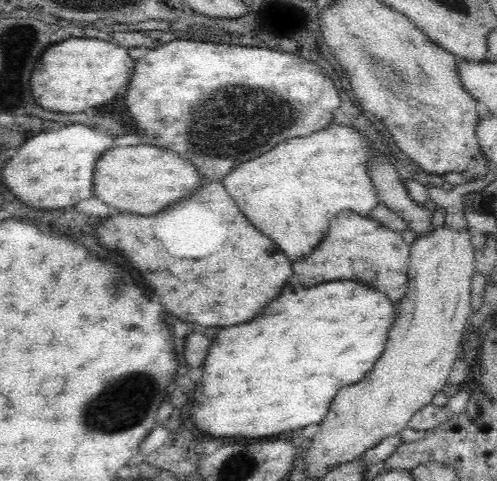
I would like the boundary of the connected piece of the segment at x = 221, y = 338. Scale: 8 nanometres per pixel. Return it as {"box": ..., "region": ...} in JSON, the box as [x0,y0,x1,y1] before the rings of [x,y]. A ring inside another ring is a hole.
{"box":[192,280,397,438],"region":[[[334,280],[314,288],[288,284],[280,296],[270,302],[266,312],[248,324],[222,328],[212,340],[202,366],[202,384],[194,398],[192,420],[196,428],[214,436],[266,438],[280,432],[294,431],[324,420],[336,392],[362,380],[384,352],[390,326],[397,313],[380,290],[368,288],[356,280]]]}

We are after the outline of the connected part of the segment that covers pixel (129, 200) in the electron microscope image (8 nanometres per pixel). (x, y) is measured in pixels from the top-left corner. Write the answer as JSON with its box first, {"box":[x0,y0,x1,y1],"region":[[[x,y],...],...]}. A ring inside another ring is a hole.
{"box":[94,144,204,216],"region":[[[152,144],[120,146],[100,156],[94,172],[94,196],[124,214],[150,216],[180,198],[192,196],[204,182],[194,164],[168,148]]]}

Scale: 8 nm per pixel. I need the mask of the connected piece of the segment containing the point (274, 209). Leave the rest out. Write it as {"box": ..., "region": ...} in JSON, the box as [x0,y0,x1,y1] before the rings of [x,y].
{"box":[222,123,380,260],"region":[[[331,123],[322,132],[286,139],[272,152],[238,164],[222,183],[242,214],[270,236],[290,260],[298,260],[312,252],[338,212],[352,210],[368,216],[380,203],[366,167],[372,158],[368,140],[358,127]]]}

